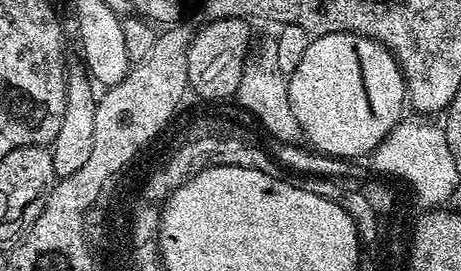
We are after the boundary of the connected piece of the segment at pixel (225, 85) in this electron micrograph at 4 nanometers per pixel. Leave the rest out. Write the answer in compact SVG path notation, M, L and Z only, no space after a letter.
M232 18L229 20L213 20L202 25L204 28L194 33L191 44L187 48L187 82L192 93L196 92L207 102L223 102L234 97L237 86L241 82L241 70L247 57L247 45L251 43L251 24L246 20Z

